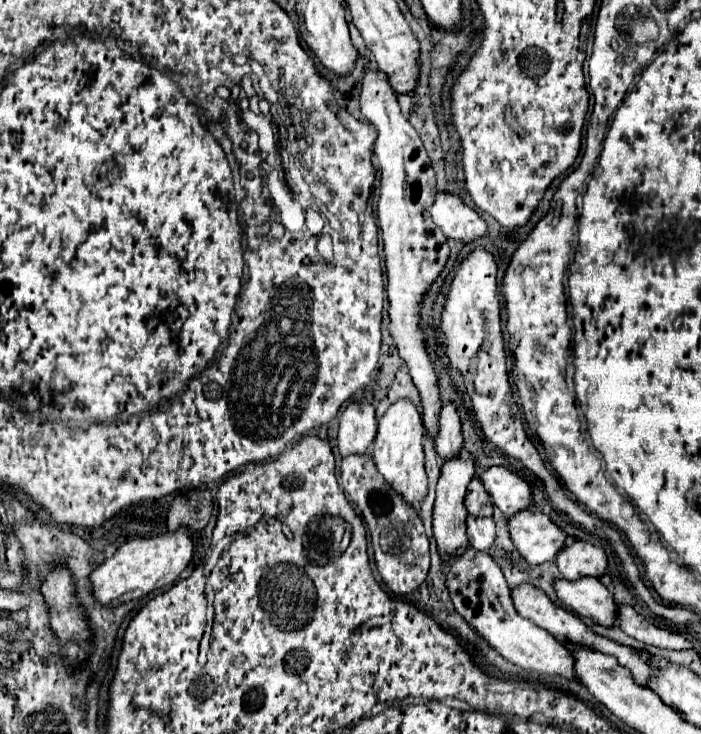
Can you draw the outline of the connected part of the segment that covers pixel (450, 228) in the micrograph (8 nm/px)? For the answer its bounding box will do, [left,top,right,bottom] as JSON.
[428,190,486,244]

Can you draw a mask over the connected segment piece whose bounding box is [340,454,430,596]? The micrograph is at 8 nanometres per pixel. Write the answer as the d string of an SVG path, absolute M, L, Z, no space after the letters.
M348 456L342 460L342 486L350 494L352 502L360 508L362 518L370 530L374 560L380 578L392 590L394 596L406 596L420 588L426 580L430 568L428 556L428 538L424 526L414 508L408 504L382 480L378 474L372 456Z

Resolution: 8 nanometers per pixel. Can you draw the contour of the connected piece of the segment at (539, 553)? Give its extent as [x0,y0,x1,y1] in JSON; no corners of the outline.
[508,508,566,566]

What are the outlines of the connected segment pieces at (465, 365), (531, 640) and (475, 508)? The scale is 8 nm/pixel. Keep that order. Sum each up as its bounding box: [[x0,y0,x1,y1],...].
[[440,246,600,532],[442,546,578,680],[464,478,492,516]]

